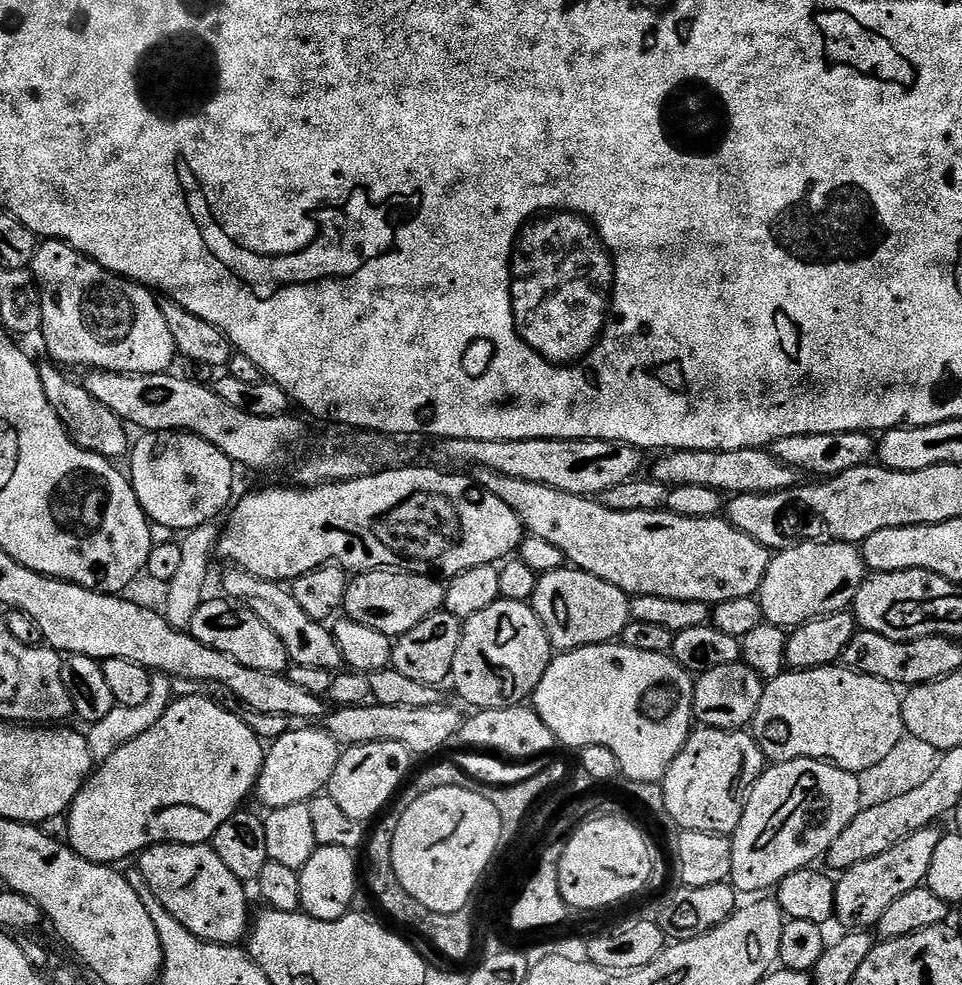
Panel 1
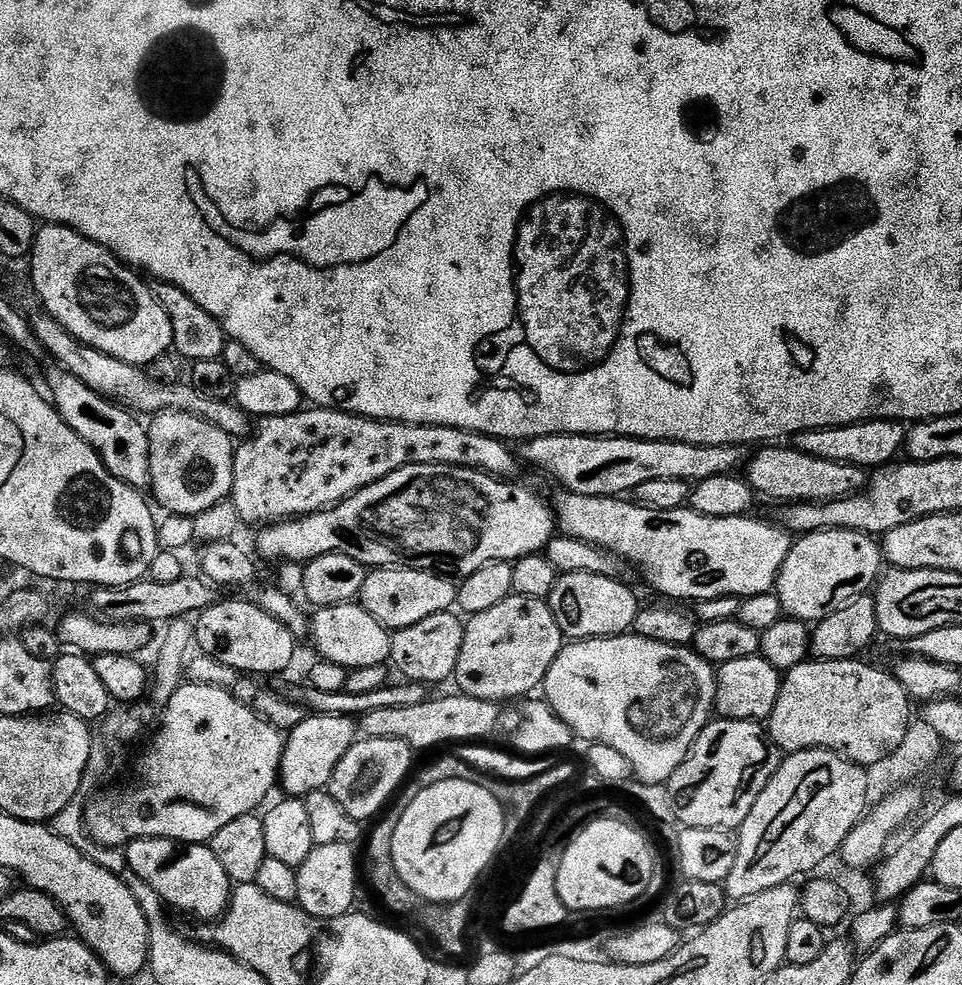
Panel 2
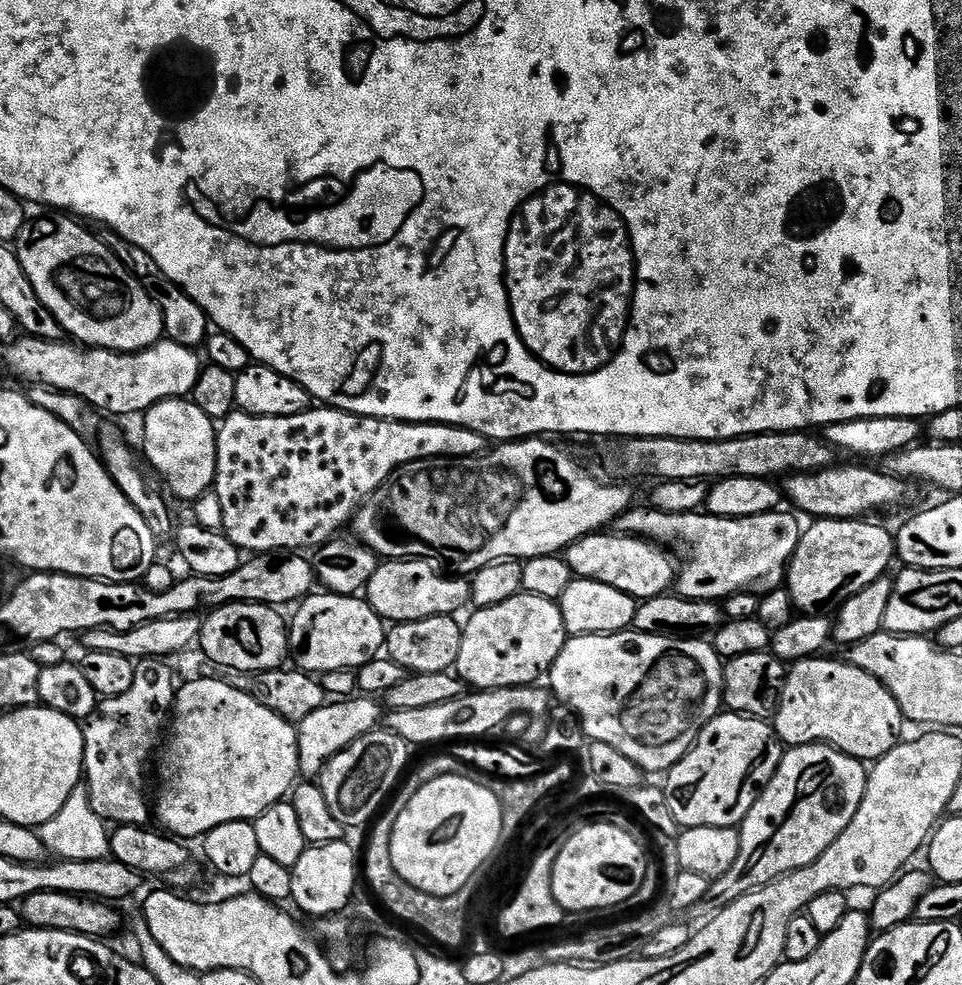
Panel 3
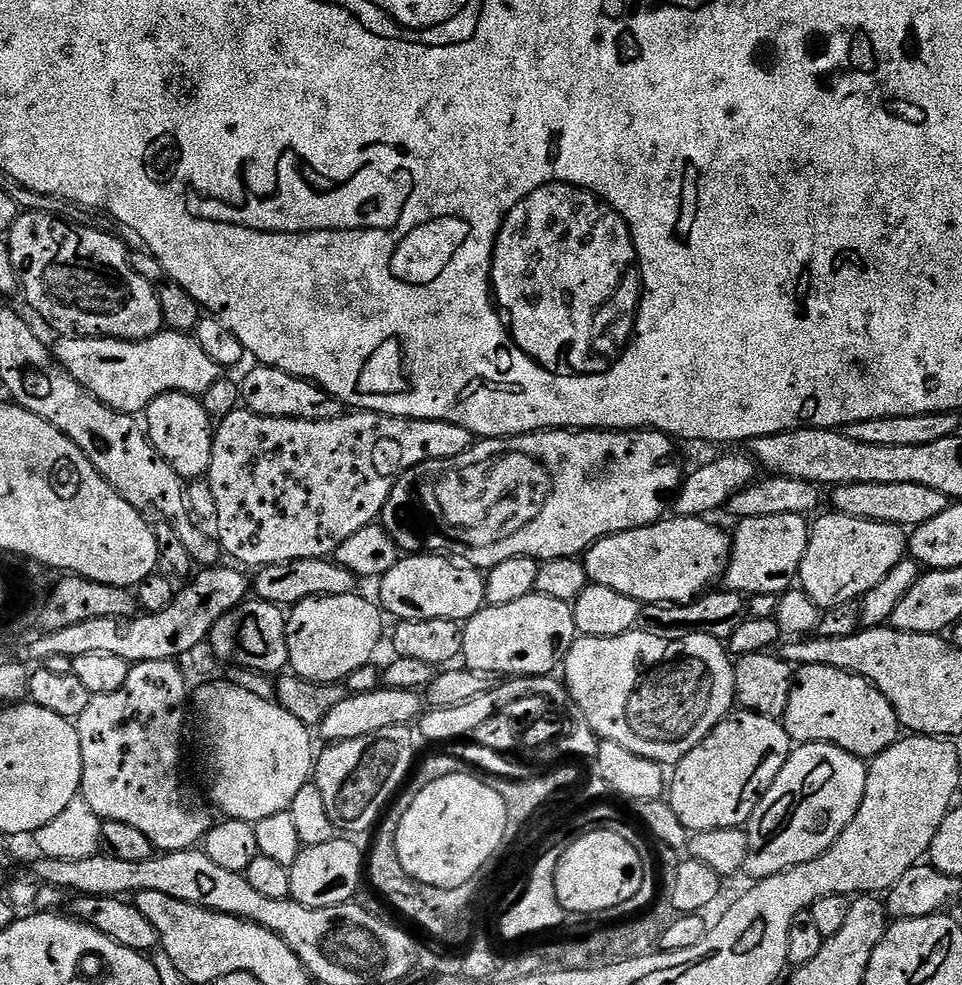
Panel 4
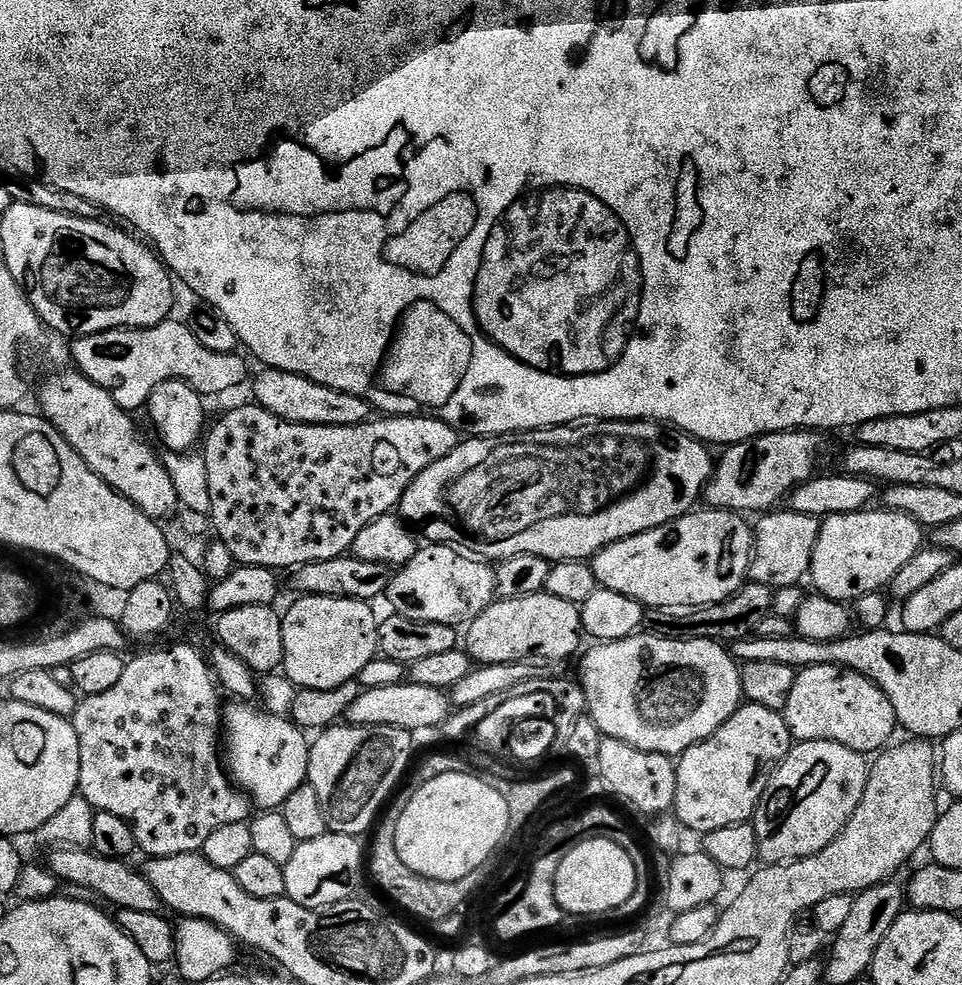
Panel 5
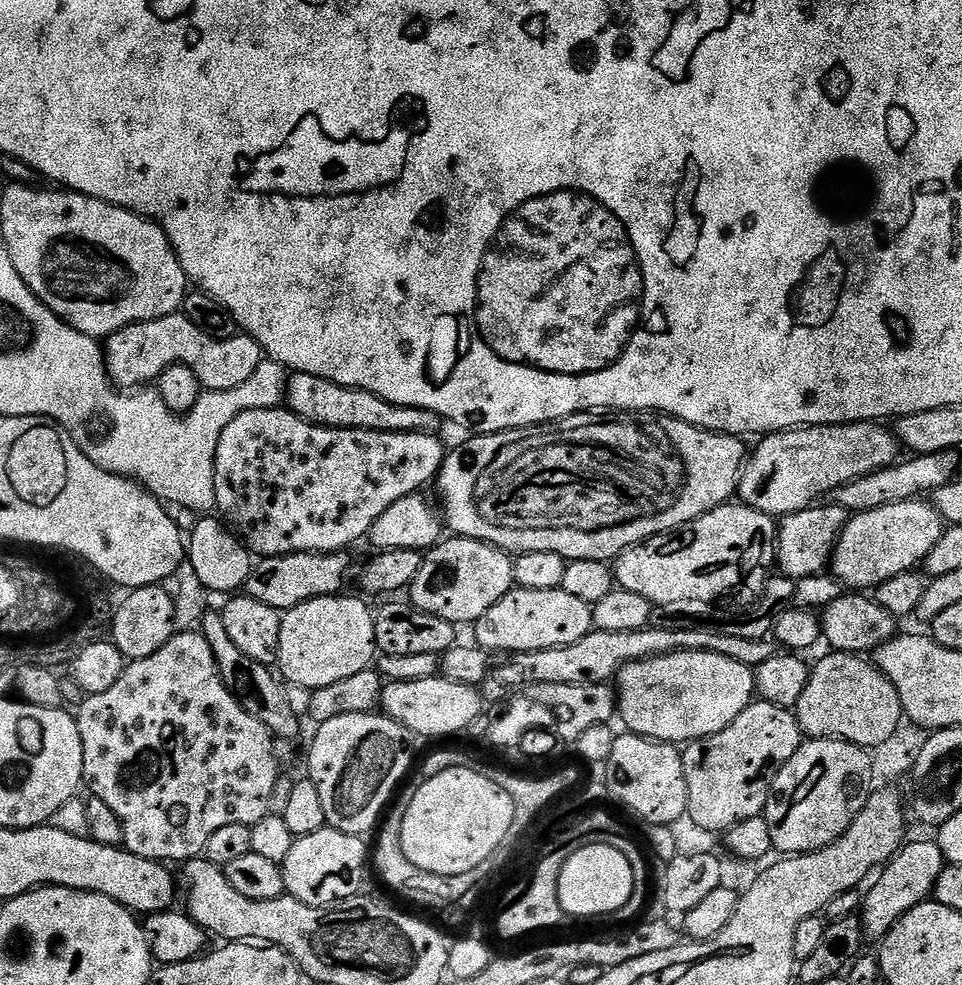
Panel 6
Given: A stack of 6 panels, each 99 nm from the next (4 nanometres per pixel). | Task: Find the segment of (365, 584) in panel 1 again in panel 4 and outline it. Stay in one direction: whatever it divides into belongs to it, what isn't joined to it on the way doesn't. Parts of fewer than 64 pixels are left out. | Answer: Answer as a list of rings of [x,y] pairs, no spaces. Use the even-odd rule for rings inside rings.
[[[444,554],[405,555],[396,563],[394,570],[379,577],[381,600],[379,603],[383,611],[389,617],[396,616],[397,621],[442,618],[466,622],[475,612],[485,607],[485,573],[479,568],[451,562],[456,563]]]

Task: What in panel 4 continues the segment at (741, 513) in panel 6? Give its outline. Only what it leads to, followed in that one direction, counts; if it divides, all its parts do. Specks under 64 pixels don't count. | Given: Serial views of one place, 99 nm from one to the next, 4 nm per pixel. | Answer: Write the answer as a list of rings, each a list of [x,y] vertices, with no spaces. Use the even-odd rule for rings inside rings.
[[[672,514],[665,519],[657,520],[654,524],[648,524],[645,528],[626,530],[625,532],[619,532],[613,536],[602,538],[598,543],[592,545],[587,552],[583,553],[582,563],[588,579],[591,583],[597,584],[598,586],[606,586],[606,590],[618,590],[618,594],[626,594],[626,598],[634,598],[641,606],[645,604],[691,604],[693,600],[705,595],[715,585],[712,584],[715,580],[717,583],[723,577],[732,557],[731,535],[727,531],[724,533],[718,525],[711,524],[710,521],[711,519],[701,518],[699,516],[678,516]]]

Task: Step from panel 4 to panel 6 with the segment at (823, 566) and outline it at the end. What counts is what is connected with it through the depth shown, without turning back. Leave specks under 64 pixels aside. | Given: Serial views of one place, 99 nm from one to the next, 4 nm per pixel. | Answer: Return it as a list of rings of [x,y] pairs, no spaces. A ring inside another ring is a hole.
[[[924,498],[894,502],[894,506],[882,506],[878,510],[855,513],[849,519],[848,525],[841,530],[840,539],[836,541],[836,549],[832,551],[831,575],[835,576],[841,585],[848,587],[849,584],[852,587],[849,589],[874,590],[882,582],[923,565],[924,559],[928,557],[930,550],[934,550],[945,527],[944,519],[938,514],[938,510]]]

